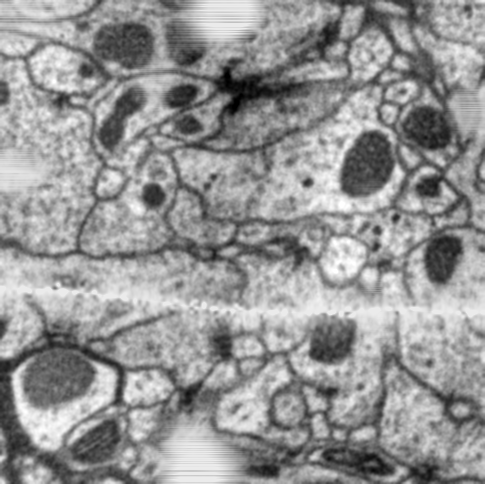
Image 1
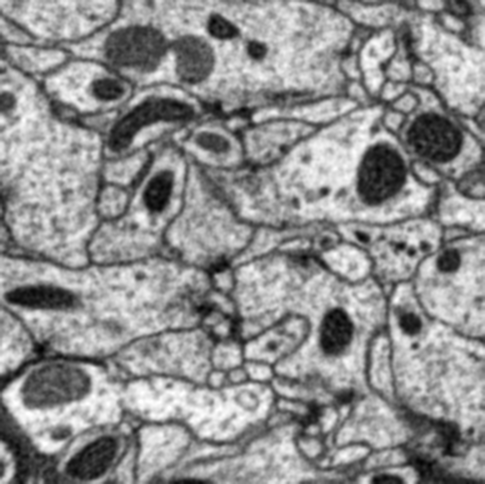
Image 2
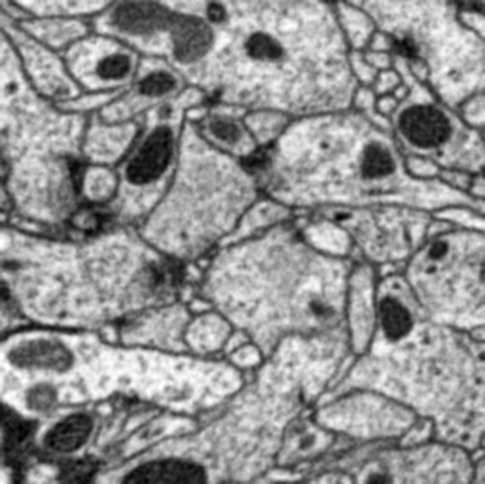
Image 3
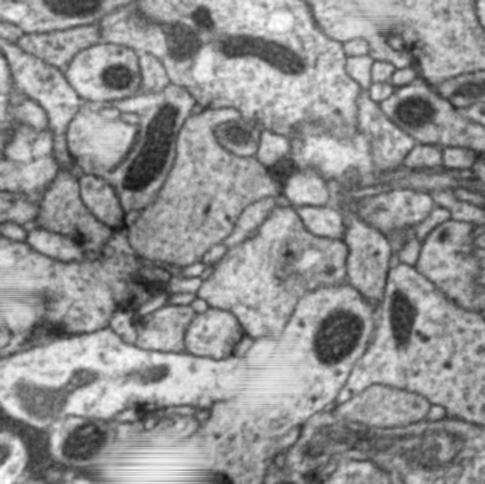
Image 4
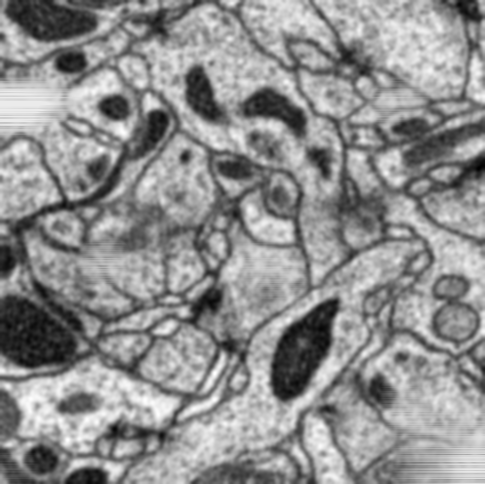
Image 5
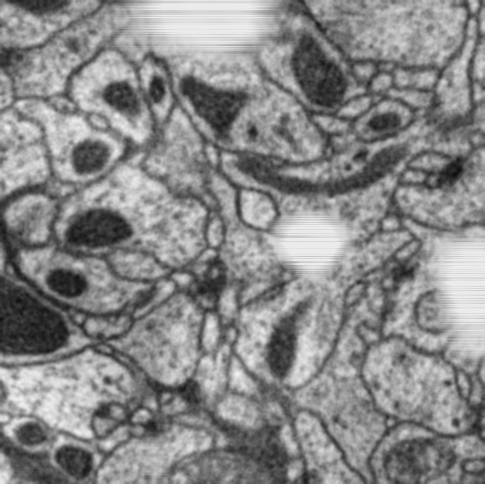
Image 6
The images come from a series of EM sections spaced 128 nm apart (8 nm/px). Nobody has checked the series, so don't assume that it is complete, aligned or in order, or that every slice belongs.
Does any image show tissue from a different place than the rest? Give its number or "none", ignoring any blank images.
none

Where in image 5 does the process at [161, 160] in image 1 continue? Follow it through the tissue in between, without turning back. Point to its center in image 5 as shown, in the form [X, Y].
[157, 121]

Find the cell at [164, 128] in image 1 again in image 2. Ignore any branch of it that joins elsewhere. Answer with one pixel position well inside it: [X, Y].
[210, 143]

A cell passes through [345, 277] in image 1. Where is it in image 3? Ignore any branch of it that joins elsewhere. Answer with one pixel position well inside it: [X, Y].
[325, 237]

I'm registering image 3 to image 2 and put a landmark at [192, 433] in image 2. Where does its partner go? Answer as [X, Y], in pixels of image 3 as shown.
[175, 412]

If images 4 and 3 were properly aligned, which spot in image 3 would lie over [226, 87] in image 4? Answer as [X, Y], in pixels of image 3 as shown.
[228, 87]

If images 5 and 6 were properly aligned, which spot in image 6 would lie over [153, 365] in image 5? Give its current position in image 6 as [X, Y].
[141, 346]

